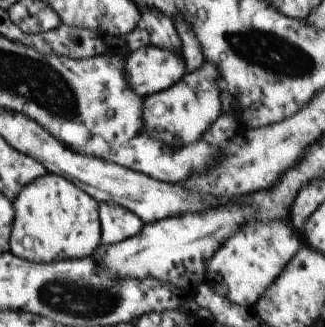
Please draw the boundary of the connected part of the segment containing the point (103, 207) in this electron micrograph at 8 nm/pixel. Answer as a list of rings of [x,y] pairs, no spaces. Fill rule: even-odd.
[[[98,202],[101,244],[111,245],[141,231],[143,221],[132,211],[116,203]]]

